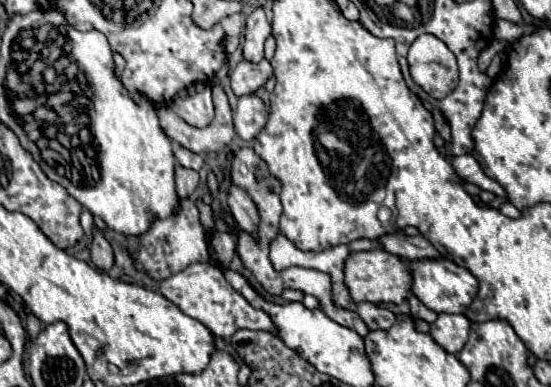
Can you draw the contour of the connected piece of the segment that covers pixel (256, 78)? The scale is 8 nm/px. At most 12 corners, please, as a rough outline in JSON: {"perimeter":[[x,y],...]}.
{"perimeter":[[240,61],[230,73],[232,91],[254,93],[272,75],[270,63]]}

